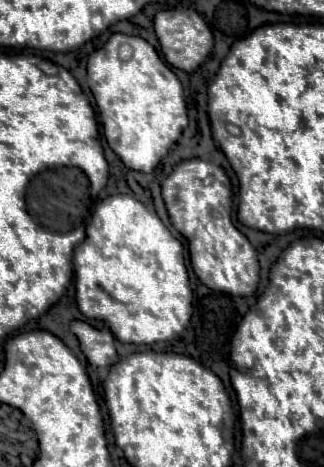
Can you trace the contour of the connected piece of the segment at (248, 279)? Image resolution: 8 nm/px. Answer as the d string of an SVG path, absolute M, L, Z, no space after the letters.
M201 159L181 161L163 181L161 191L173 227L189 241L195 275L213 291L241 297L253 295L259 283L257 253L249 239L233 225L232 186L225 171Z

